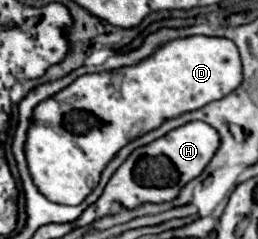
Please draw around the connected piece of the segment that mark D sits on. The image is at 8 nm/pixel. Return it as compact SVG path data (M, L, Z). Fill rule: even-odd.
M216 36L176 38L162 44L154 54L134 66L122 66L110 72L78 76L70 86L40 102L32 112L30 128L26 132L24 142L24 154L28 170L32 174L32 182L36 182L36 188L50 202L76 206L94 190L100 180L100 172L122 146L158 128L168 118L176 118L184 112L198 110L212 100L224 98L226 94L236 90L240 82L242 64L236 44L228 38Z

